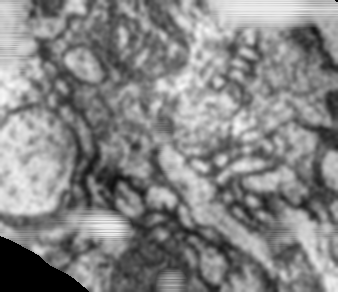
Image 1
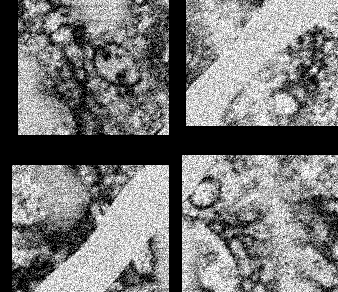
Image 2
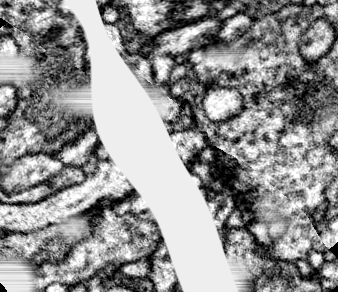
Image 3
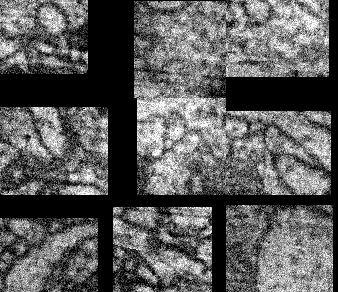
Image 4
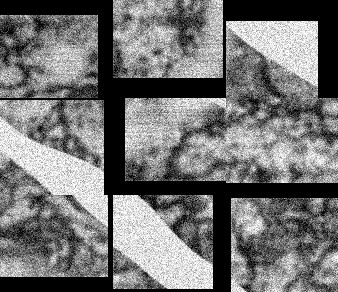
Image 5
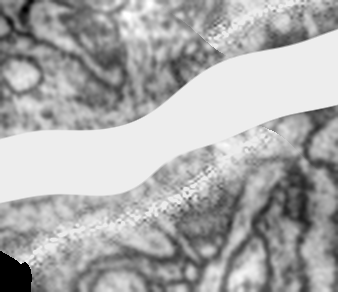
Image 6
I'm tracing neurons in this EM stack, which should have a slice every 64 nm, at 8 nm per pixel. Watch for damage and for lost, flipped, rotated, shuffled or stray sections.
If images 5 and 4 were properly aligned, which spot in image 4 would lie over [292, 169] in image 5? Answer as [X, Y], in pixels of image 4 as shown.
[249, 52]

